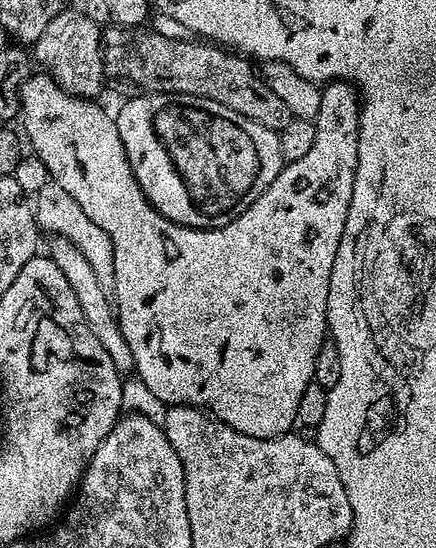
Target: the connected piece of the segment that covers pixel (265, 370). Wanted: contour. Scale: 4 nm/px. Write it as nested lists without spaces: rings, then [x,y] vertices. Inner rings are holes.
[[[35,72],[26,78],[19,93],[21,107],[22,133],[26,141],[31,141],[35,149],[34,157],[42,163],[42,169],[49,175],[50,181],[57,183],[77,204],[93,224],[105,228],[109,240],[113,240],[113,284],[115,293],[115,314],[119,317],[119,334],[131,353],[131,362],[143,381],[143,386],[156,398],[167,406],[197,406],[218,418],[220,422],[229,424],[237,432],[245,436],[257,436],[258,438],[277,438],[281,434],[288,433],[297,422],[297,404],[301,404],[301,395],[305,388],[315,377],[315,365],[317,364],[317,352],[321,352],[321,344],[328,337],[327,329],[327,301],[329,300],[329,276],[333,272],[333,260],[337,256],[337,244],[341,244],[341,232],[345,232],[345,216],[349,216],[349,200],[353,200],[353,180],[357,172],[357,140],[359,139],[359,107],[360,95],[356,87],[350,82],[332,80],[322,87],[321,108],[313,119],[315,135],[313,145],[309,147],[309,153],[301,156],[301,160],[293,160],[286,163],[283,169],[229,224],[225,224],[219,230],[195,230],[191,226],[178,226],[173,220],[161,216],[151,207],[151,201],[141,192],[137,180],[133,176],[133,168],[125,156],[125,144],[121,144],[121,136],[117,132],[117,124],[114,117],[106,114],[98,105],[98,101],[90,98],[78,98],[76,94],[61,89],[57,83],[46,73]]]

